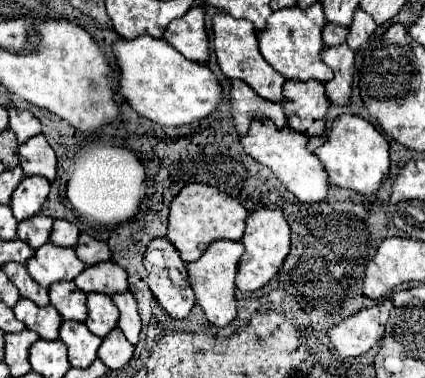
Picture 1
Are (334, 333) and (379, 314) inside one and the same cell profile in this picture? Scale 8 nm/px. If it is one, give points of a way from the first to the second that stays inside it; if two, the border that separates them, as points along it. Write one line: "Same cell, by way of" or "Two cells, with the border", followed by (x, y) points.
Same cell, by way of (357, 330)

